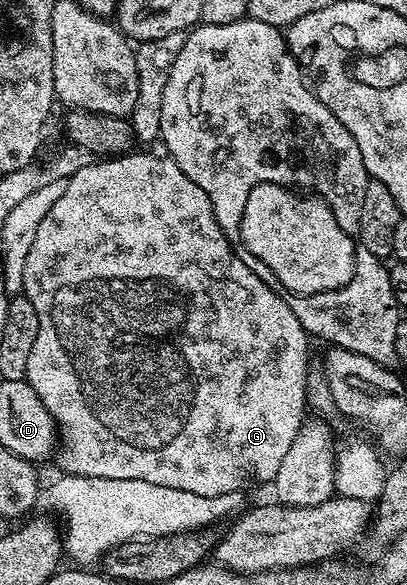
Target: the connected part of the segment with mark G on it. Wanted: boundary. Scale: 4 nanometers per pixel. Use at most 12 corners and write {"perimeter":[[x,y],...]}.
{"perimeter":[[168,156],[40,220],[59,471],[273,483],[306,329]]}

